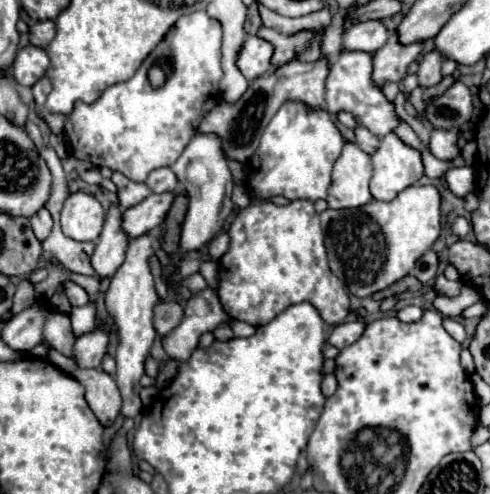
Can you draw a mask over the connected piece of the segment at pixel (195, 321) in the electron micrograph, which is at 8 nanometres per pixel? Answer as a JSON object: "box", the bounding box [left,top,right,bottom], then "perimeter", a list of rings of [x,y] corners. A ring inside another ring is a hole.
{"box":[162,288,234,362],"perimeter":[[[212,288],[194,294],[188,300],[184,312],[184,322],[176,330],[172,330],[168,338],[162,338],[168,356],[178,362],[186,362],[190,358],[190,354],[198,346],[198,338],[204,332],[214,332],[222,324],[234,324],[234,320],[224,312],[216,290]]]}

